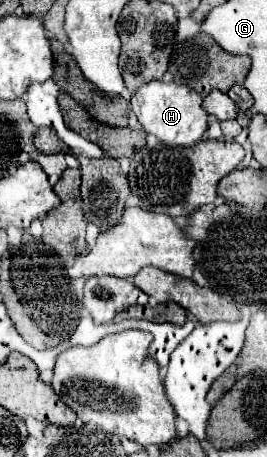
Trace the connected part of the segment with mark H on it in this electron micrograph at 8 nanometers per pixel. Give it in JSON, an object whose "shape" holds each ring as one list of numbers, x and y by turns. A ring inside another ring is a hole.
{"shape":[[149,81,131,97,131,111,137,115,145,133,155,135,159,141,171,147,189,147,201,141,207,131,207,113,201,107,201,95,187,85]]}

